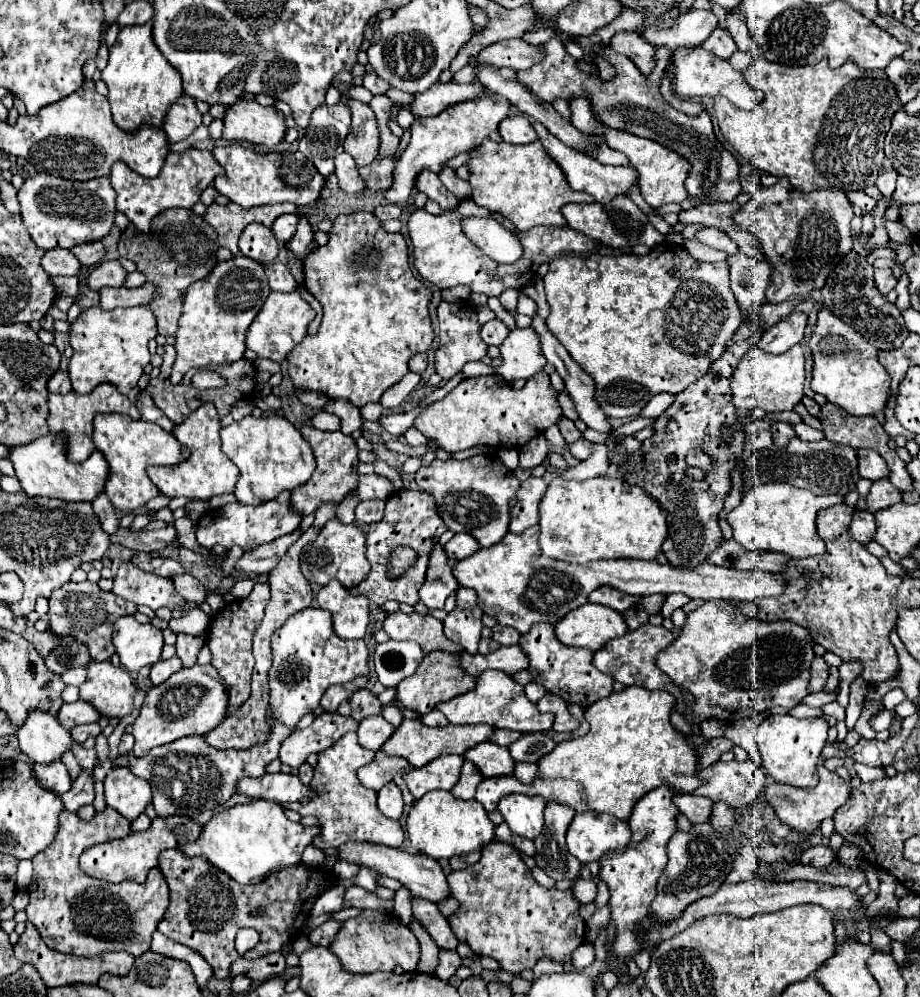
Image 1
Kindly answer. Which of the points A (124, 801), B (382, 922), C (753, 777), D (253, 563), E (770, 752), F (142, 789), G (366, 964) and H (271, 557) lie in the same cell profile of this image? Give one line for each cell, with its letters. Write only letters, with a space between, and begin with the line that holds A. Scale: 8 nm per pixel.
A F
B G
C
D H
E

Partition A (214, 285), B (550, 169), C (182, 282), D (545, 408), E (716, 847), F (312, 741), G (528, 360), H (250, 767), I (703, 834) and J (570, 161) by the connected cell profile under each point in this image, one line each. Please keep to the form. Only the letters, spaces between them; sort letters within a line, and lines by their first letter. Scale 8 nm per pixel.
A
B
C
D
E I
F
G
H
J

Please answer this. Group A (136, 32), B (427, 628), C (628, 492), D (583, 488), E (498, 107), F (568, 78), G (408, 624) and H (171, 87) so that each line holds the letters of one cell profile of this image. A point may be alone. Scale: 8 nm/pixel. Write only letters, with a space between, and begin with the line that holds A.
A H
B G
C D
E
F

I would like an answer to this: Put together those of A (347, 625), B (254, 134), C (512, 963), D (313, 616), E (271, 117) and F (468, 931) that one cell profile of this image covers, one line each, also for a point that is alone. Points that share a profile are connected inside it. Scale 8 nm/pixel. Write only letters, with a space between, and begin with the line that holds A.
A
B E
C F
D

